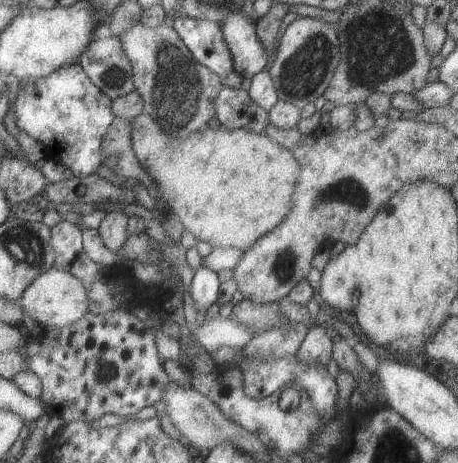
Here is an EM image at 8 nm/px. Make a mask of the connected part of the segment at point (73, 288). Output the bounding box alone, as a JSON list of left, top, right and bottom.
[19,267,89,329]

